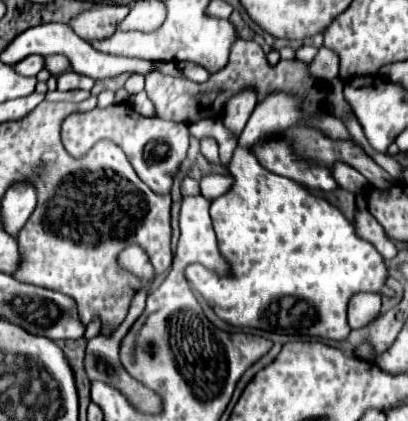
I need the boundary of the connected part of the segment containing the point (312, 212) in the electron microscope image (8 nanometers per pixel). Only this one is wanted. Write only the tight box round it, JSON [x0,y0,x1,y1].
[186,147,388,339]

